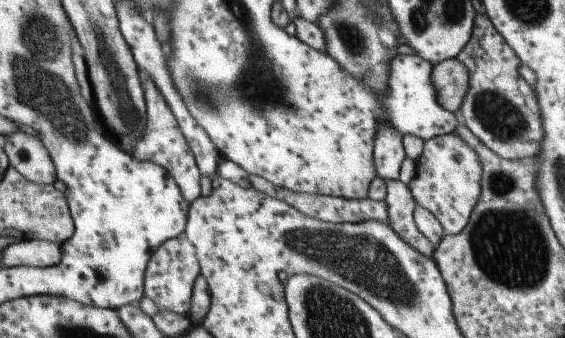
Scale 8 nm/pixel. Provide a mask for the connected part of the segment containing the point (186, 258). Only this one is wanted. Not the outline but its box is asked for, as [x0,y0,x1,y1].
[145,234,203,316]

